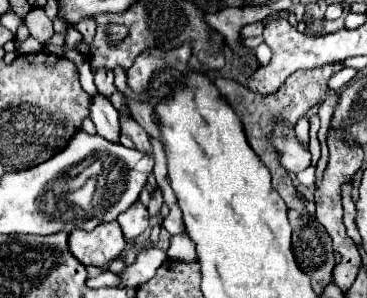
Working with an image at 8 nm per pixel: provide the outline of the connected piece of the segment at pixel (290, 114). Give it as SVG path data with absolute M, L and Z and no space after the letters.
M339 62L339 64L329 64L329 66L323 66L323 68L315 68L315 70L299 70L297 74L291 74L291 76L287 78L287 82L283 82L283 86L281 86L275 94L271 94L271 96L253 94L253 92L249 92L245 86L241 86L241 84L235 82L235 80L215 78L215 86L217 86L219 94L225 96L225 98L227 98L227 104L239 114L239 120L241 120L241 124L243 124L243 130L245 130L245 136L247 136L249 146L251 146L253 152L259 156L259 160L269 168L273 188L281 194L281 198L285 200L287 208L295 208L295 210L301 212L301 214L307 214L307 210L305 210L303 202L297 198L297 192L295 192L295 188L291 186L291 178L289 178L287 170L277 162L275 150L267 144L265 134L269 134L271 128L273 128L273 126L277 124L277 120L281 120L281 118L287 120L287 122L291 122L291 124L297 124L297 118L299 118L299 116L307 114L307 110L309 110L311 106L319 104L319 102L327 96L327 90L329 90L327 82L329 82L329 78L331 78L335 72L339 72L341 68L343 68L343 64Z

